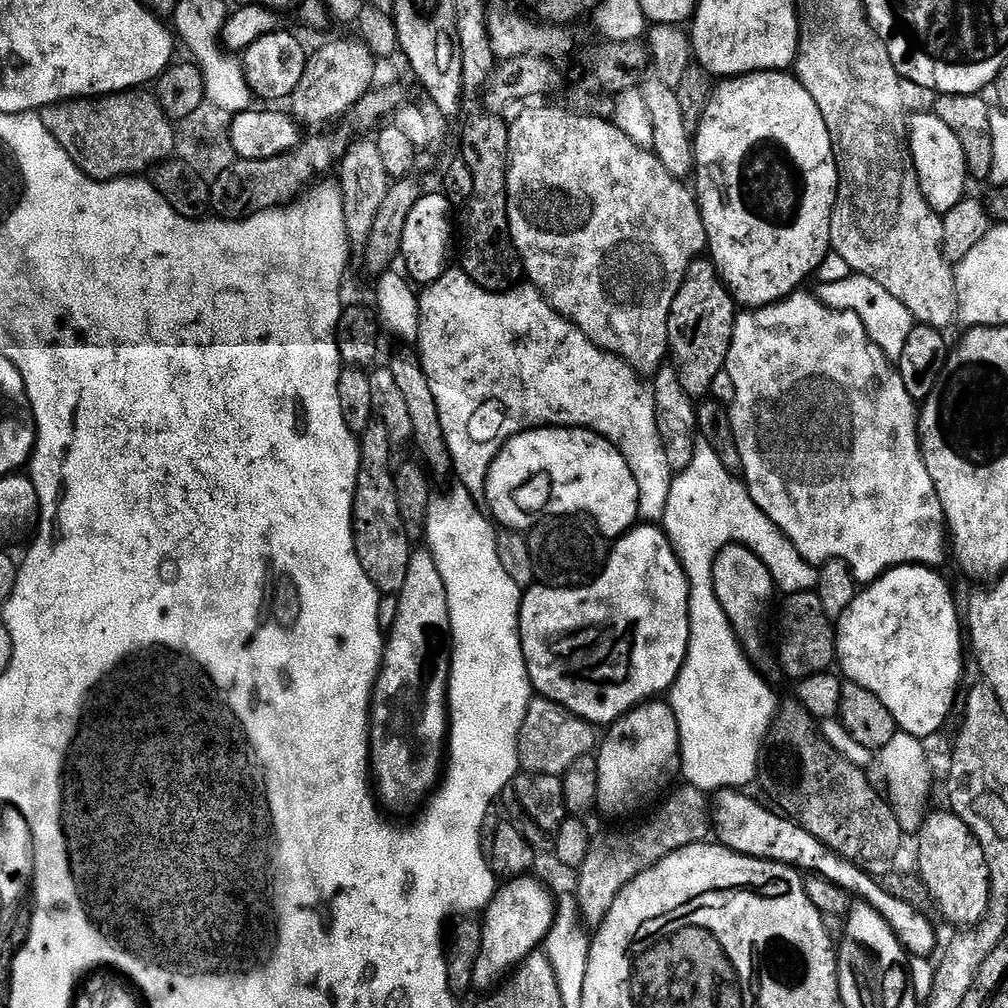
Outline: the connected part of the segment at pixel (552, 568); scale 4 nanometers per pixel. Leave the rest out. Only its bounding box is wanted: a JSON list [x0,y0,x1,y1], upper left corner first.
[527,518,606,588]

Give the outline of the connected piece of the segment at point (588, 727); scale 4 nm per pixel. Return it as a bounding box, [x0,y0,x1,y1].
[519,696,603,775]

